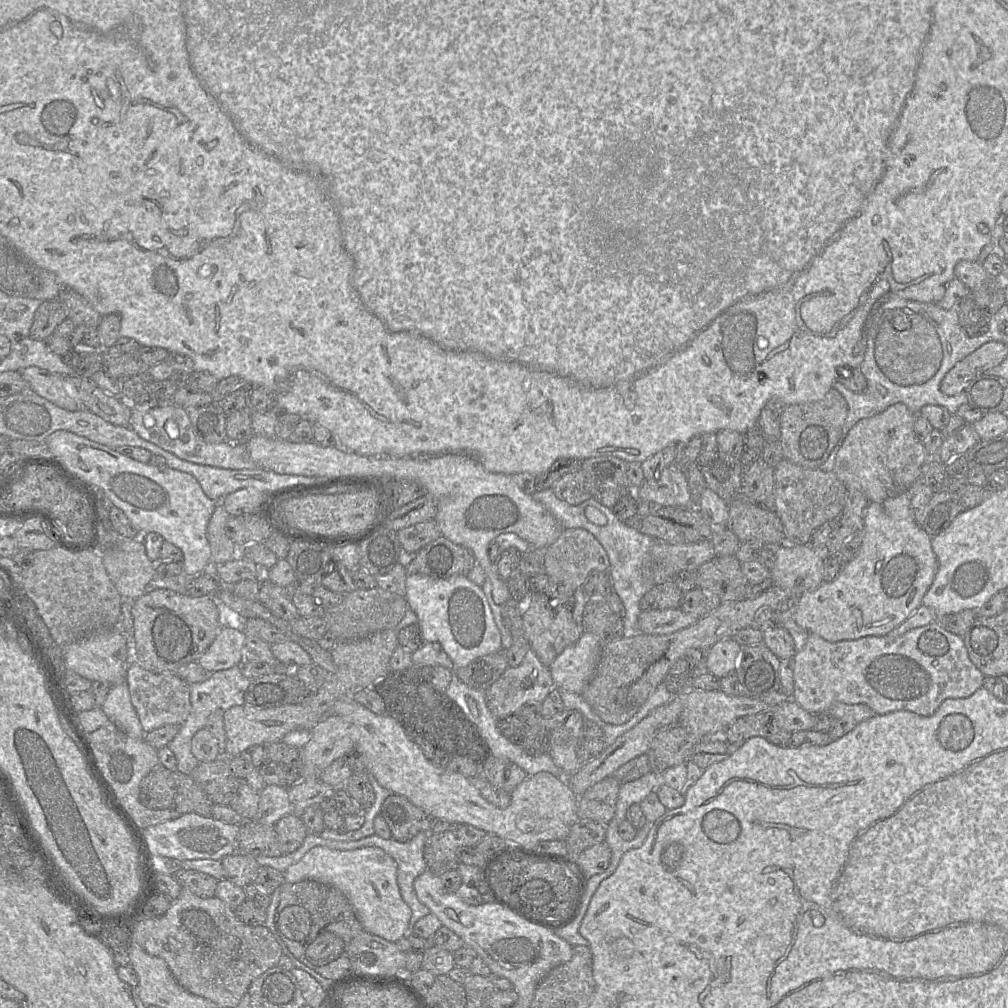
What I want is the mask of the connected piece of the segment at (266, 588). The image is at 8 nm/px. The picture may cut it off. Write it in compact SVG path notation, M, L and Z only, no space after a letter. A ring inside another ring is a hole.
M264 579L260 583L258 601L274 616L292 622L299 617L291 591Z

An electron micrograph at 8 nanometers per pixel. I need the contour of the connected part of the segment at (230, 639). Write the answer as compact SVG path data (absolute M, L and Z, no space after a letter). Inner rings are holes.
M222 627L214 642L197 662L209 672L241 665L245 639L244 631Z

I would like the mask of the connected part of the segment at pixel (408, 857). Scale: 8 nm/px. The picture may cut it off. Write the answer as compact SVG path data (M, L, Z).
M428 831L420 832L408 841L399 842L397 840L394 840L393 838L383 839L376 834L364 837L359 840L354 840L354 841L337 841L337 840L323 838L319 834L308 833L304 841L300 845L300 847L297 848L294 852L283 854L279 857L258 856L256 857L256 861L260 866L270 866L283 873L289 866L298 862L311 848L316 846L324 846L324 847L328 847L330 849L336 849L336 850L351 850L351 849L357 849L361 847L381 848L389 856L391 856L397 863L397 883L399 886L399 890L403 900L407 903L407 905L411 909L410 922L404 935L404 937L408 937L409 939L410 935L414 934L413 928L415 923L420 918L431 913L429 908L423 905L418 900L414 890L414 886L413 886L414 880L416 879L416 877L418 877L420 874L422 874L427 870L426 863L423 857L423 850L429 834L430 832Z

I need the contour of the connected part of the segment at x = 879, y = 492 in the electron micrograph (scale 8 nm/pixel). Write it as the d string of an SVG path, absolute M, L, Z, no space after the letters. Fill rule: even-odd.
M899 402L872 417L859 420L837 452L833 469L835 476L846 488L860 490L870 503L880 503L910 491L920 478L923 465L930 459L922 440L914 431L915 416L904 403Z

